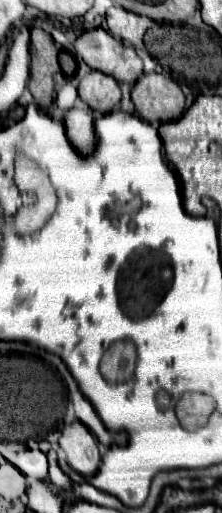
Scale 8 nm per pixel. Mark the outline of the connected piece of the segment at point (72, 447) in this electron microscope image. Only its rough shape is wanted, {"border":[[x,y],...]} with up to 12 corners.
{"border":[[81,422],[63,428],[59,446],[81,476],[99,470],[101,454]]}

